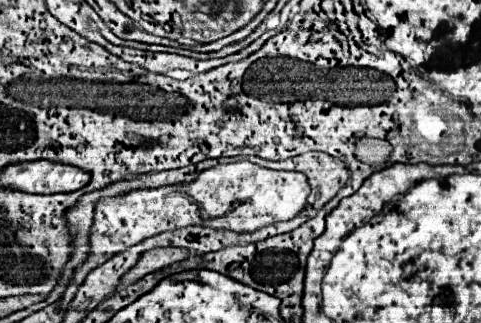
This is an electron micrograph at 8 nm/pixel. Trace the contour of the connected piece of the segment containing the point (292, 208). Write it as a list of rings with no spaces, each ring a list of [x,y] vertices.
[[[238,161],[202,171],[196,183],[184,183],[180,187],[160,187],[152,191],[134,191],[116,199],[104,199],[96,205],[94,213],[90,235],[90,247],[94,249],[94,253],[76,271],[64,299],[74,299],[78,285],[84,283],[92,267],[102,265],[112,255],[122,253],[130,245],[136,245],[152,235],[188,225],[230,229],[238,233],[256,231],[278,221],[294,219],[304,209],[308,195],[310,187],[304,173],[272,171],[250,161]]]

